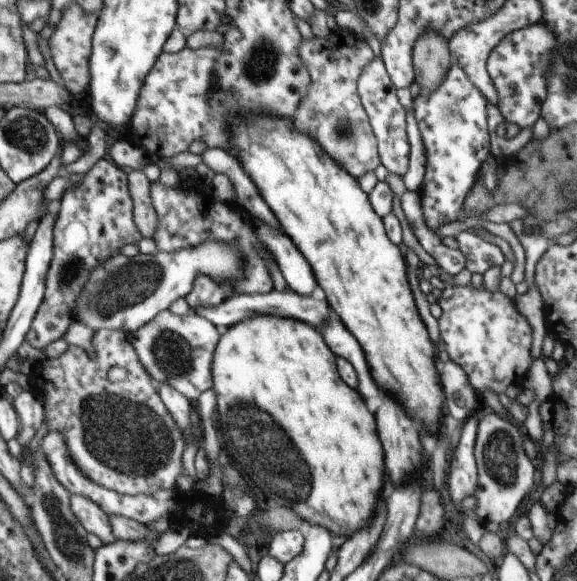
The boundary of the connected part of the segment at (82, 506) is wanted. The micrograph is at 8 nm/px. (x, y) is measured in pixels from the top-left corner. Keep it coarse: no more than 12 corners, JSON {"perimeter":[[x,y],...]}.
{"perimeter":[[71,494],[70,506],[89,534],[104,545],[117,540],[108,515],[92,499]]}

